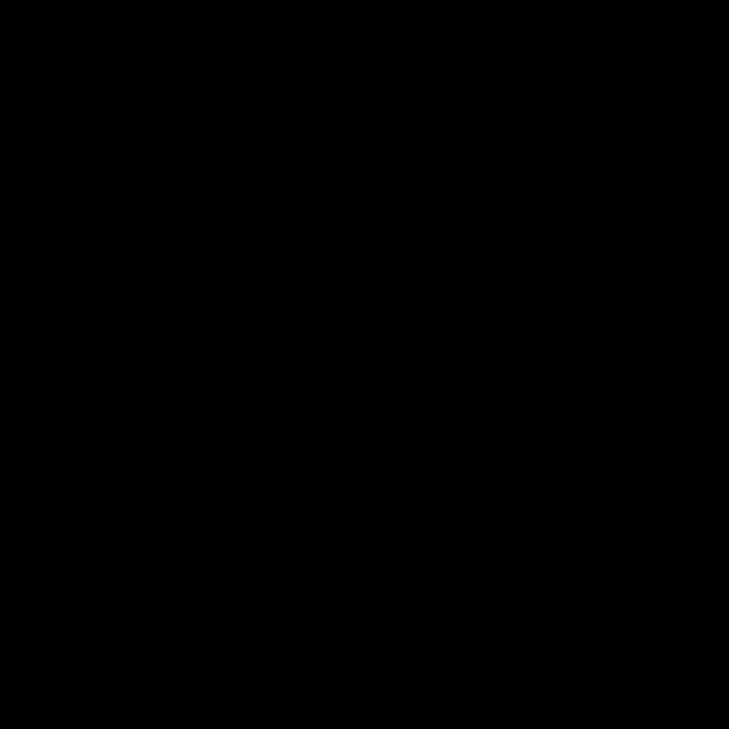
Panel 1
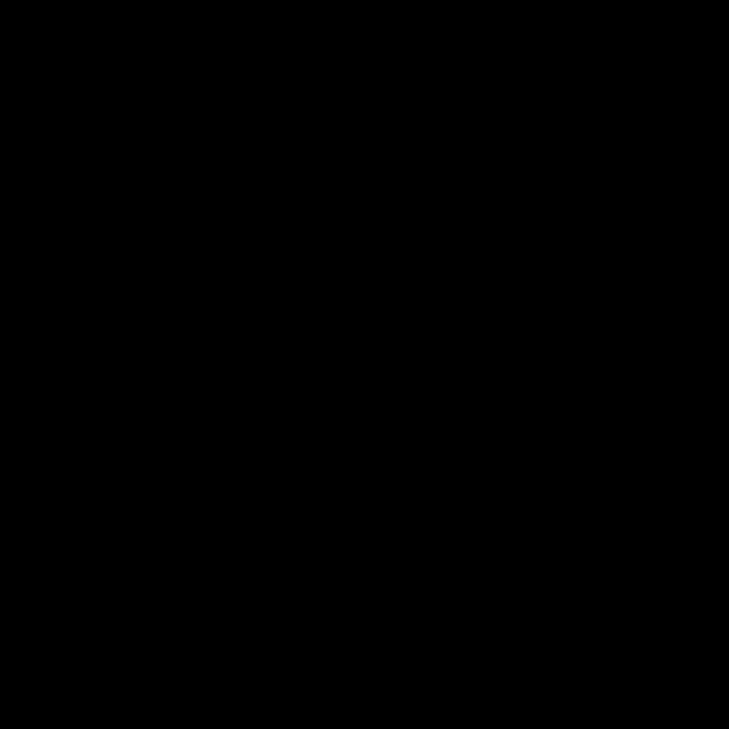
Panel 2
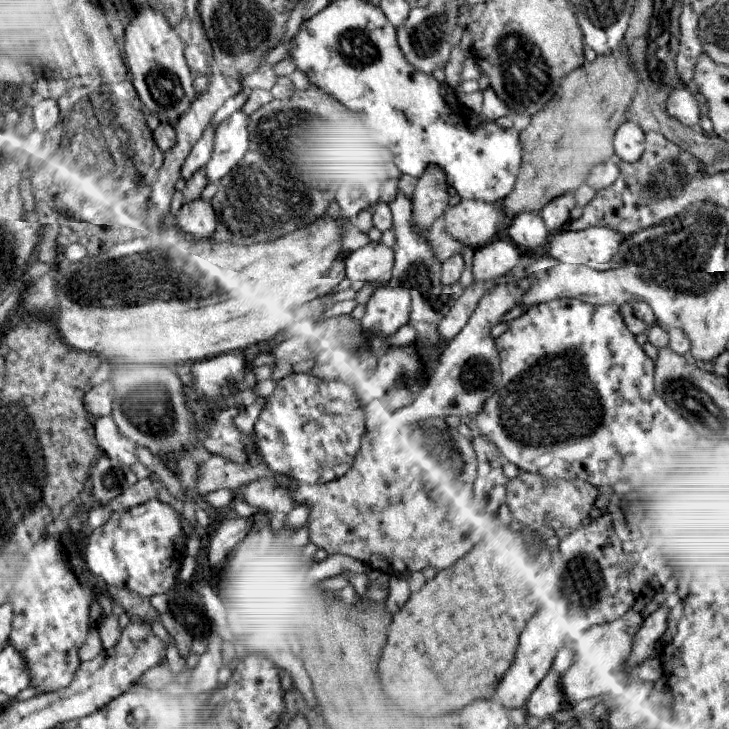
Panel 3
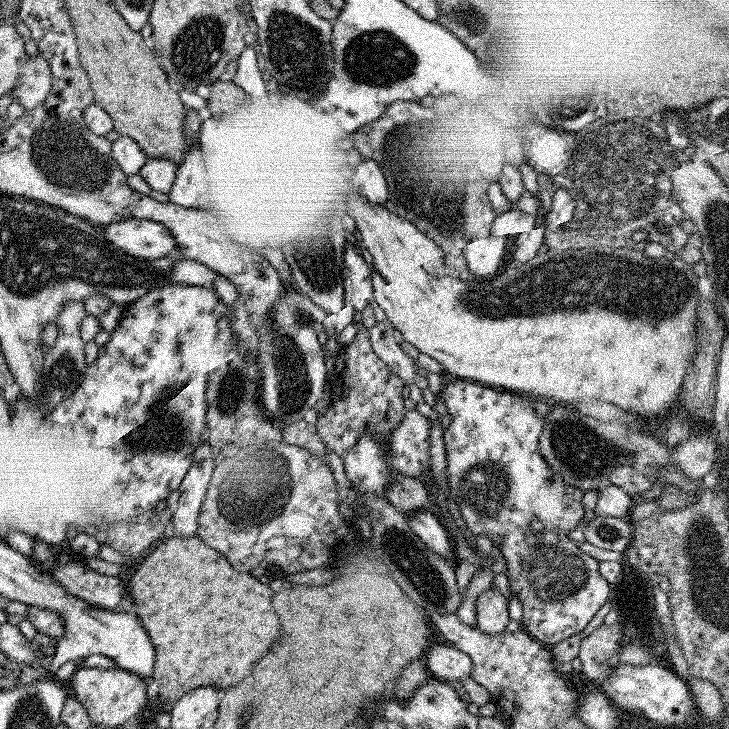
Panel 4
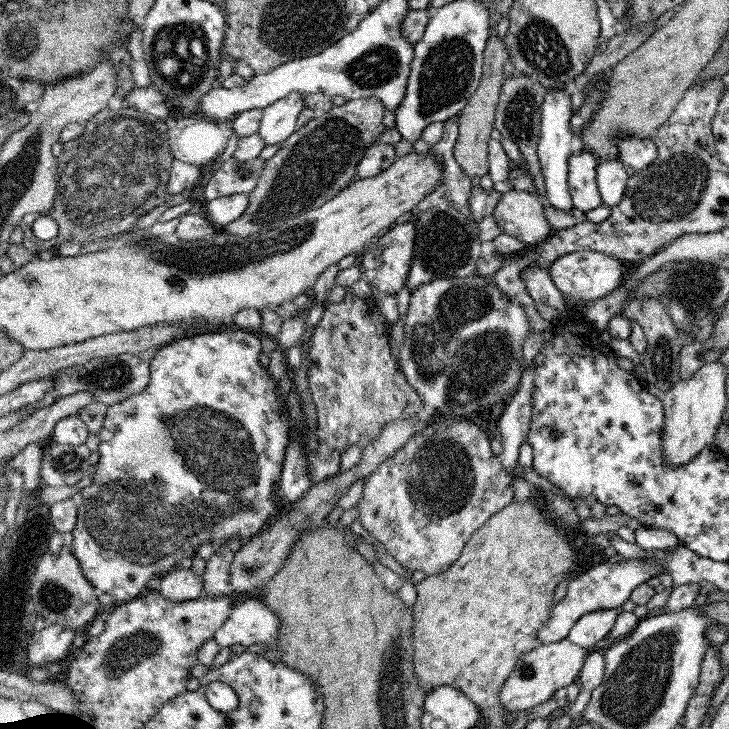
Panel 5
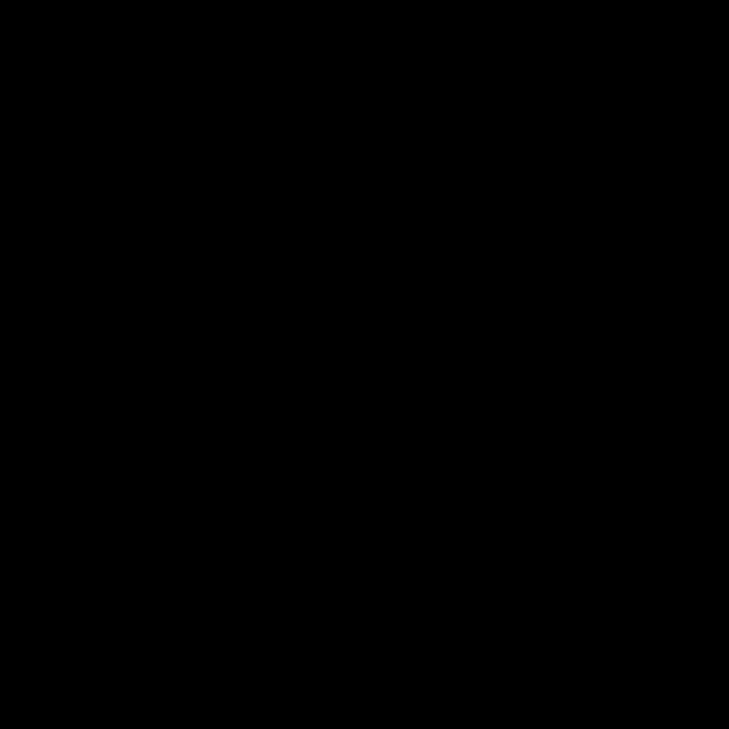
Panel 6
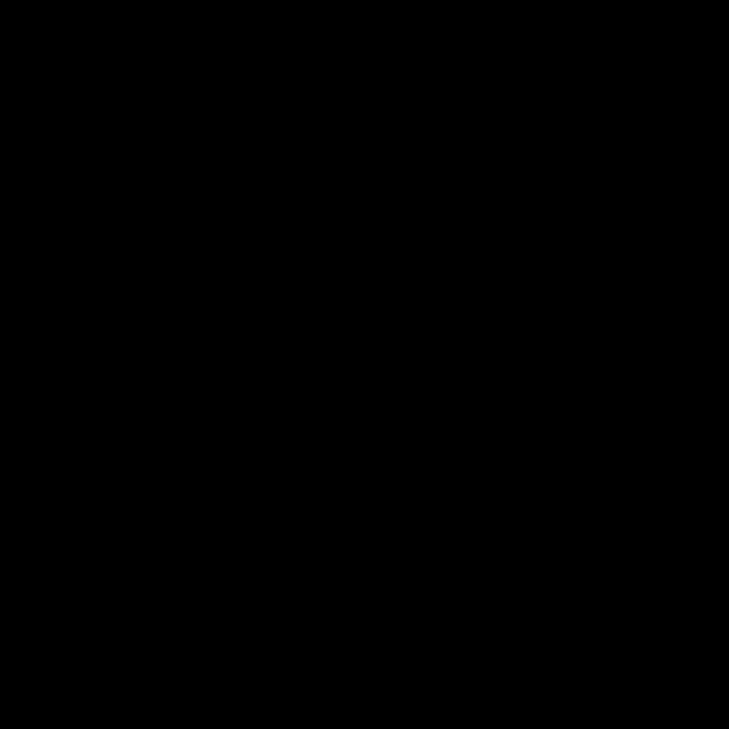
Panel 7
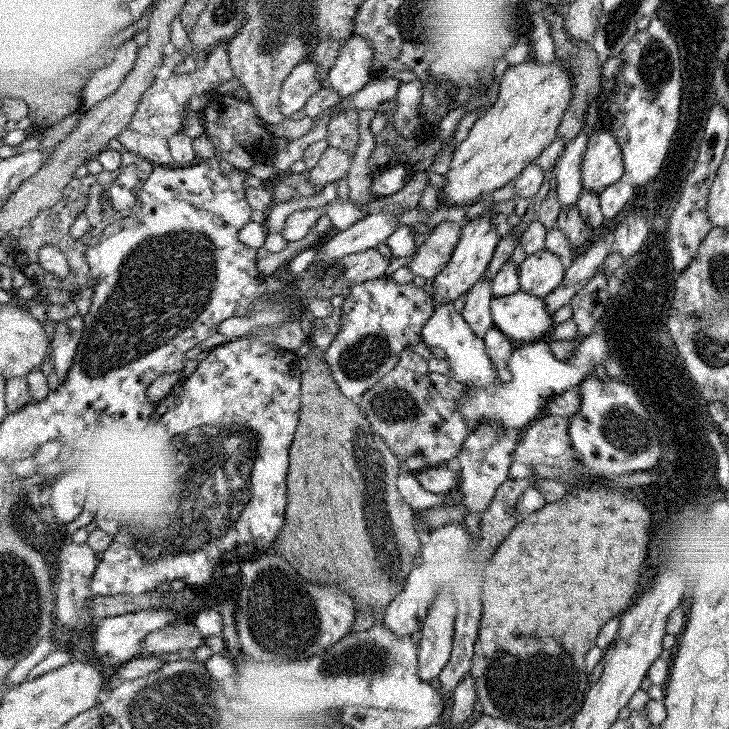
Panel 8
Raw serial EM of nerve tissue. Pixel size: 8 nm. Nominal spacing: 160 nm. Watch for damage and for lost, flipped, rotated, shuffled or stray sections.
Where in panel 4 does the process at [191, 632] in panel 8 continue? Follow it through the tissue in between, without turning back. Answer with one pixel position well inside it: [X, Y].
[491, 616]

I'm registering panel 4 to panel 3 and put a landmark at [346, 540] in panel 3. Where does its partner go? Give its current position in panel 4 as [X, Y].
[352, 554]

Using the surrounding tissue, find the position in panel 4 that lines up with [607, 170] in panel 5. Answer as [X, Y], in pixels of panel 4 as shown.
[138, 143]

